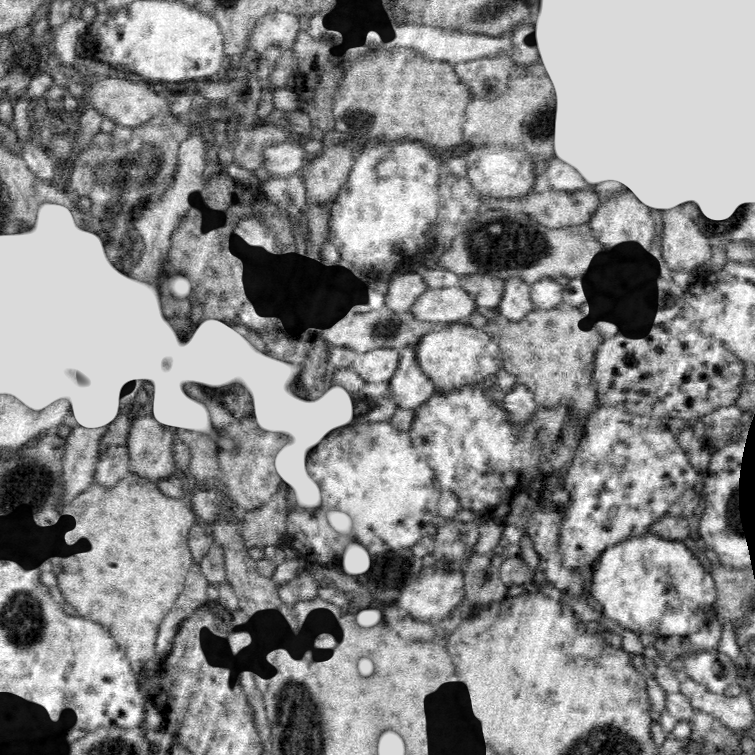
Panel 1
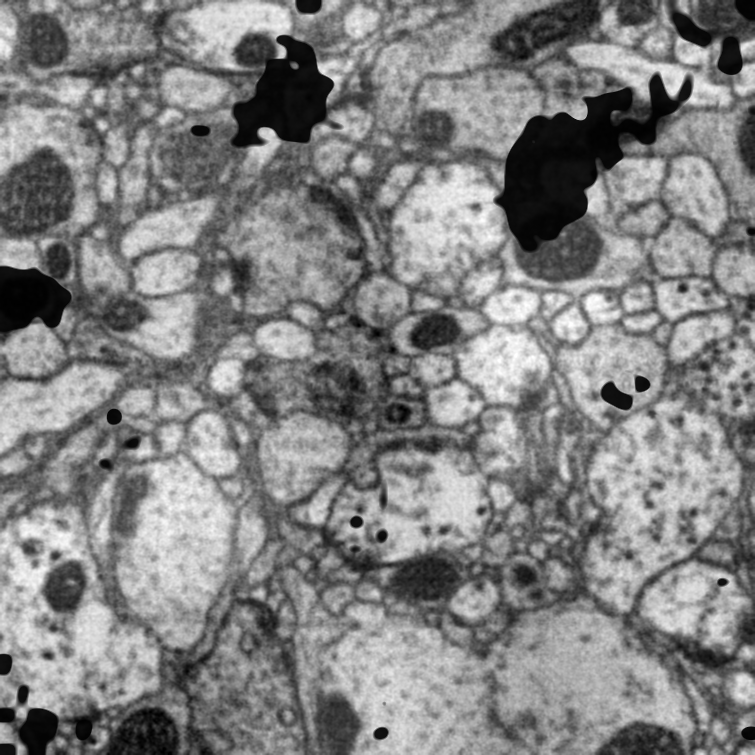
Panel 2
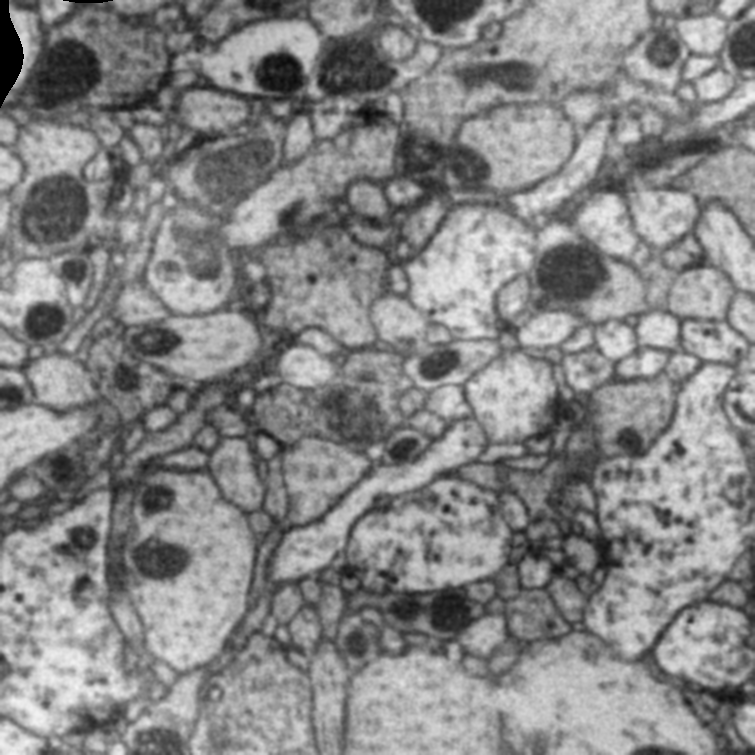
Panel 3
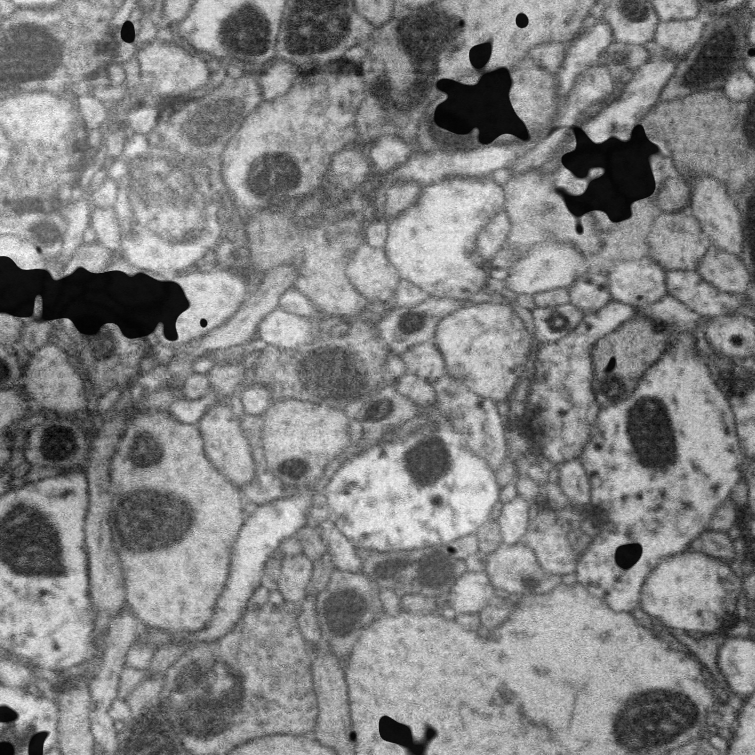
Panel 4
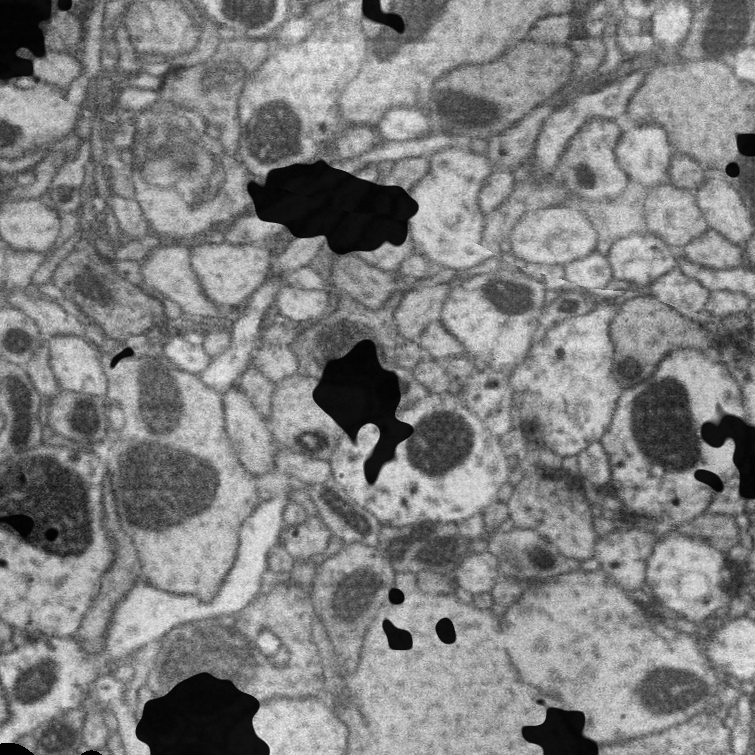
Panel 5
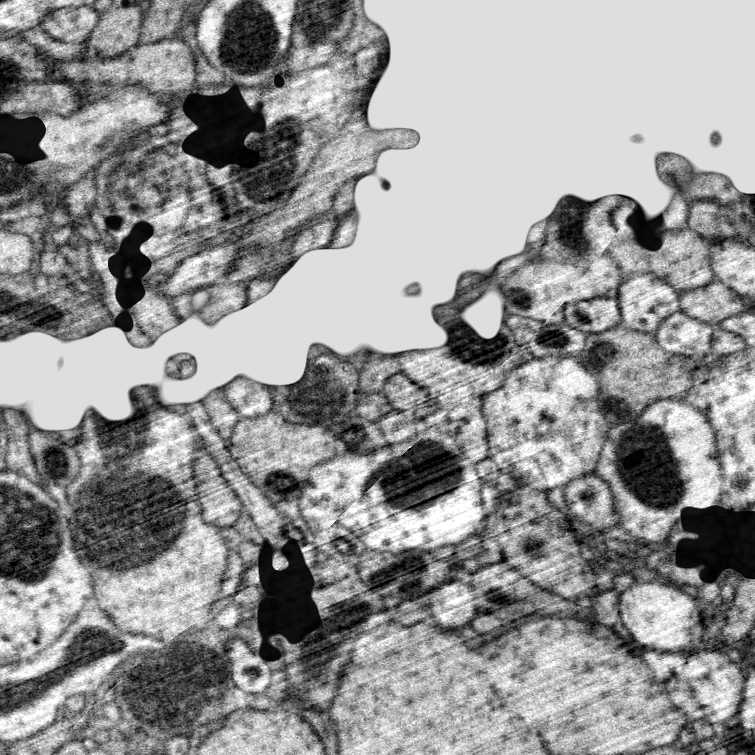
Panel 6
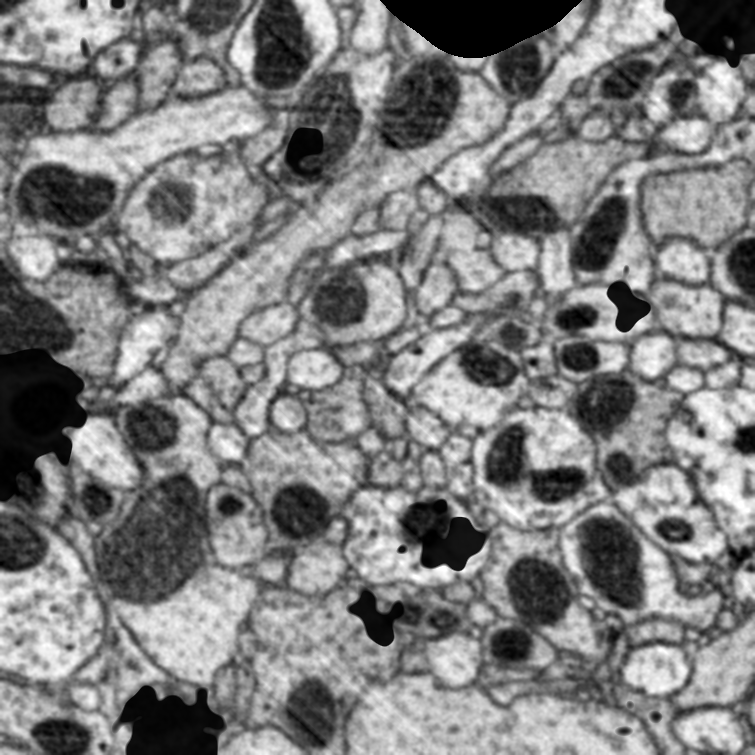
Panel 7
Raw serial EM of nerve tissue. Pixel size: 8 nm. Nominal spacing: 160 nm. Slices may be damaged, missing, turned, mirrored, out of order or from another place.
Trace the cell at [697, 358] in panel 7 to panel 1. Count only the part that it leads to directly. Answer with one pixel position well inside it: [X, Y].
[686, 247]

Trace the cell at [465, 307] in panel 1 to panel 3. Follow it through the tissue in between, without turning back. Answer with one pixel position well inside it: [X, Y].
[549, 329]

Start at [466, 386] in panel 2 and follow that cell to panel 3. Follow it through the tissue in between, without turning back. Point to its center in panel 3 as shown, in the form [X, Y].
[309, 548]

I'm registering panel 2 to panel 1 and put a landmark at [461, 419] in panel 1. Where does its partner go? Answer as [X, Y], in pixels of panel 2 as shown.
[512, 428]

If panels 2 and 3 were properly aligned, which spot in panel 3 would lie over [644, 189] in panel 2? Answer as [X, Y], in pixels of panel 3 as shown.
[665, 226]

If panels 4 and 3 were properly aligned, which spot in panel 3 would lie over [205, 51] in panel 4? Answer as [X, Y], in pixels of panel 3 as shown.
[241, 84]

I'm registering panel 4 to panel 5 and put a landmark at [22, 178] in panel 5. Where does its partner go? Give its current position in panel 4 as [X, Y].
[7, 206]

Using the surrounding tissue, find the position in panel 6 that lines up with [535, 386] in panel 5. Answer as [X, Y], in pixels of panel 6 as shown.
[517, 419]

